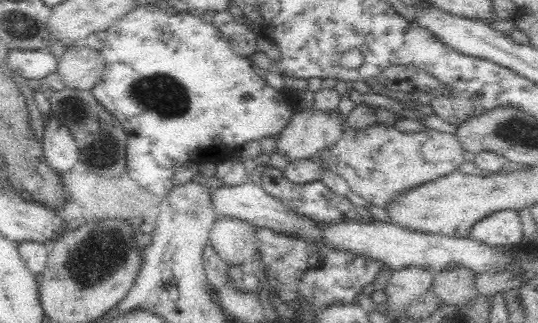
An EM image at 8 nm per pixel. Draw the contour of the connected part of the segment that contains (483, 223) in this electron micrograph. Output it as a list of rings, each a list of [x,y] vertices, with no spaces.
[[[514,209],[492,212],[478,220],[468,237],[472,240],[490,246],[506,246],[506,244],[518,244],[522,240],[522,220]]]

